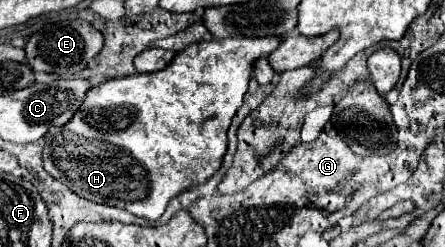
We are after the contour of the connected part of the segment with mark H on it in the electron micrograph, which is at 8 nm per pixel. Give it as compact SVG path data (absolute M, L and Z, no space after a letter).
M281 36L203 40L181 50L165 70L107 80L89 90L81 110L61 128L45 134L45 170L85 200L117 206L135 216L157 220L171 198L191 186L207 182L221 166L227 150L227 128L249 88L253 64L269 56L281 44Z

